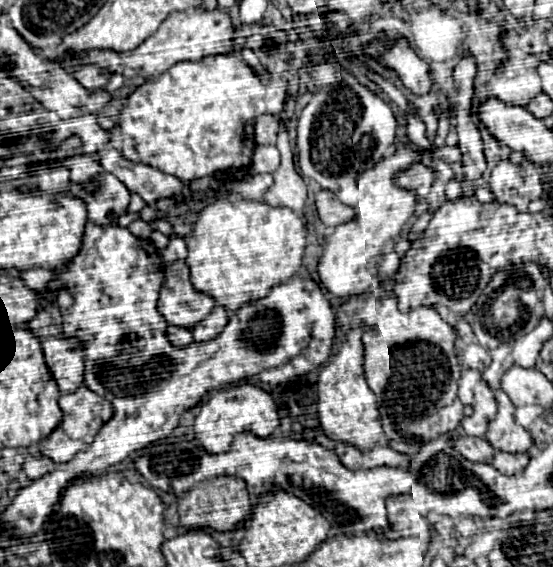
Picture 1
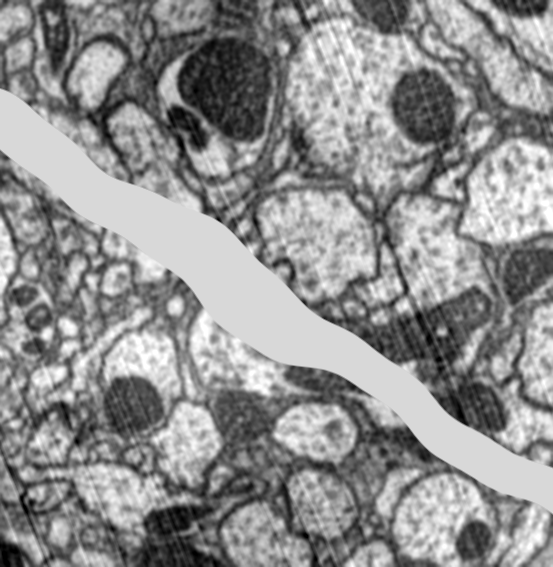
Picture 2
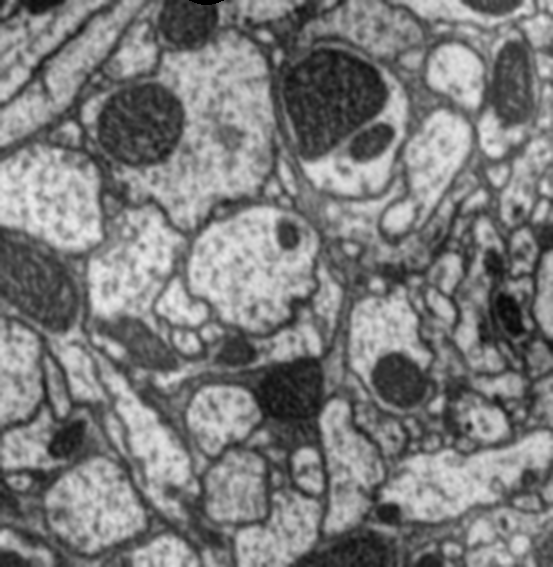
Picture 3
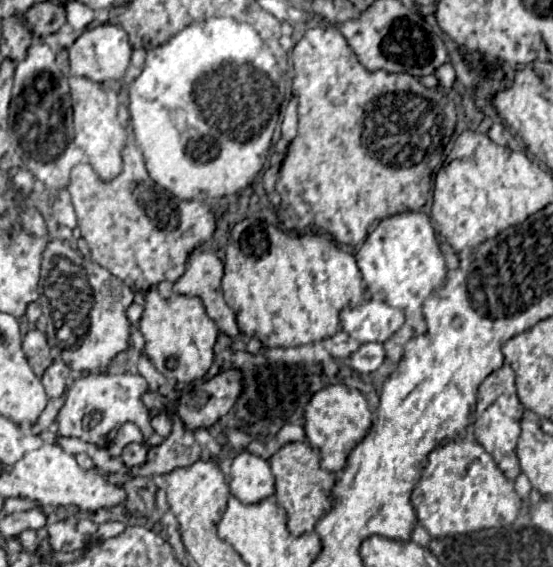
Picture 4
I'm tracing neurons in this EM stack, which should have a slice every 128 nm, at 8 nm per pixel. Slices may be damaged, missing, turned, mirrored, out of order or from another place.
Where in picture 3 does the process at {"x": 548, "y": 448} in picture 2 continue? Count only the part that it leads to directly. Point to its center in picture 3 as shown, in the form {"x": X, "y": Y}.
{"x": 20, "y": 483}

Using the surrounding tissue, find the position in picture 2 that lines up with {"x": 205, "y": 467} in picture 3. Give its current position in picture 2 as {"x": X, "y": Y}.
{"x": 340, "y": 478}

